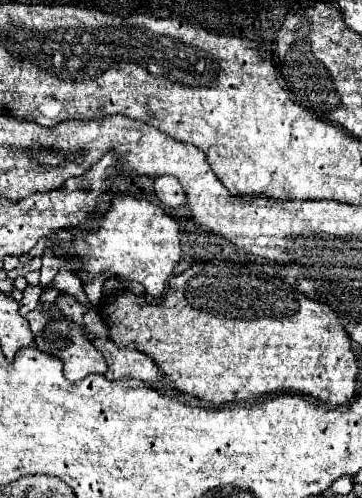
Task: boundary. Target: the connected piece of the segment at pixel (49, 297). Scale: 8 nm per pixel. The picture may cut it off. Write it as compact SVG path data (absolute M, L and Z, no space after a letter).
M46 289L46 291L42 293L42 297L40 297L40 301L46 303L46 307L48 307L48 311L50 311L52 315L58 315L58 309L54 307L54 301L56 301L58 295L60 295L58 289Z

